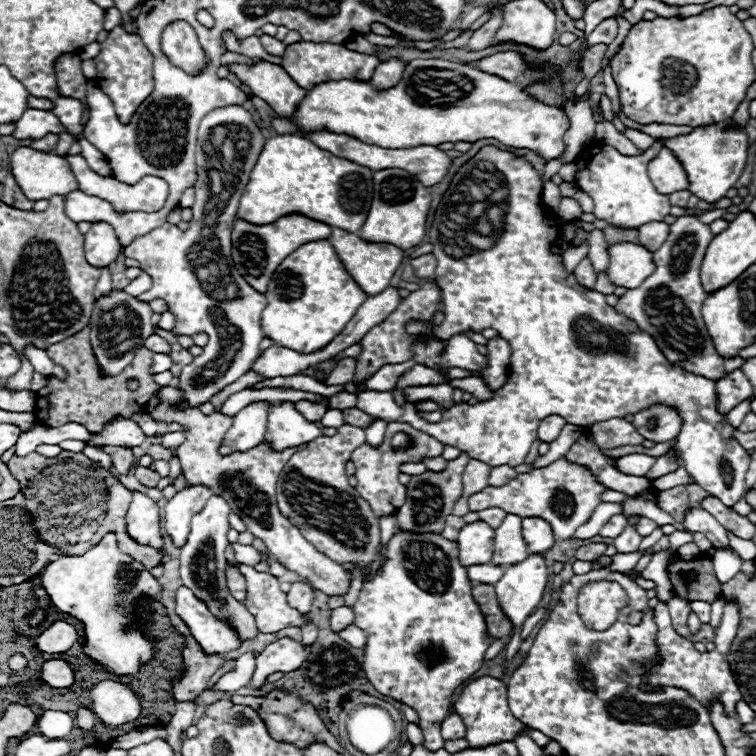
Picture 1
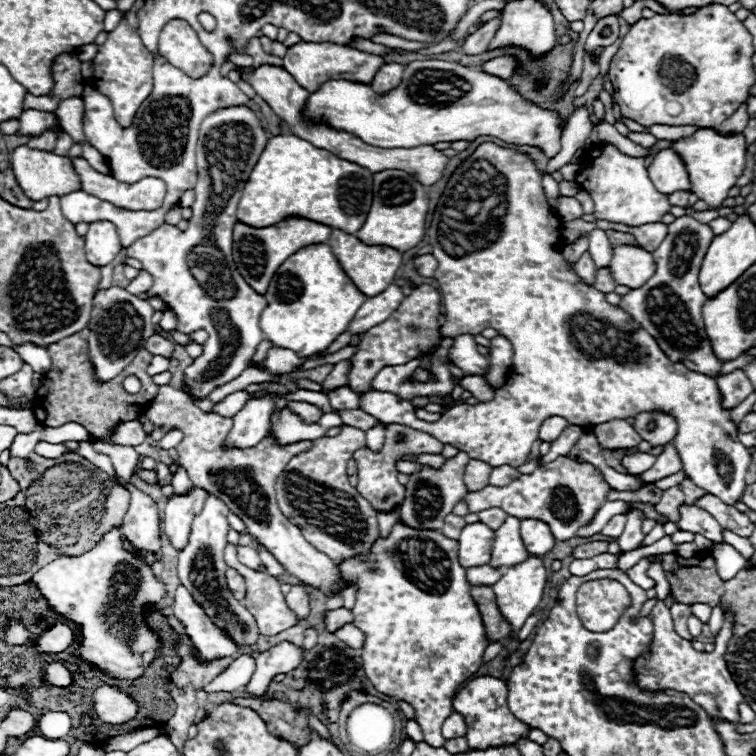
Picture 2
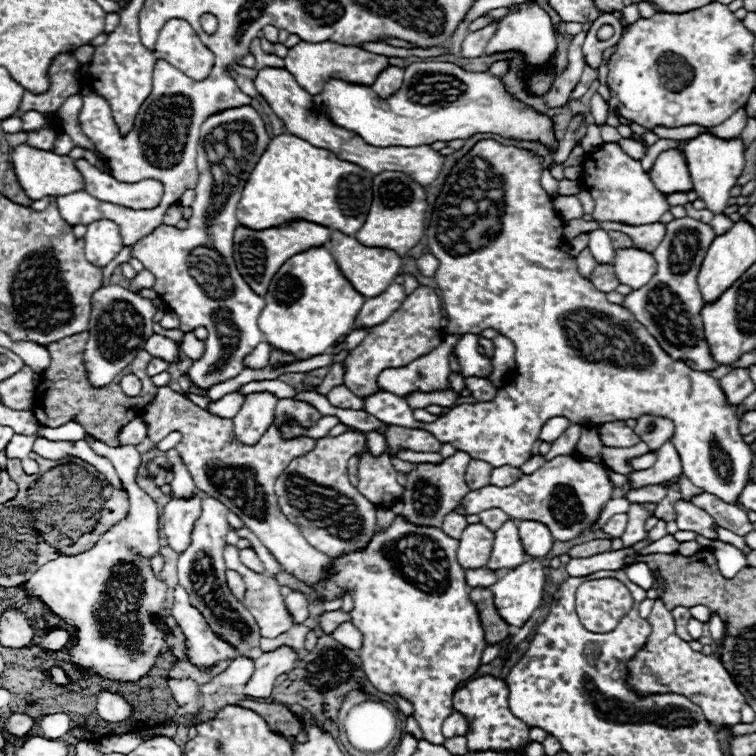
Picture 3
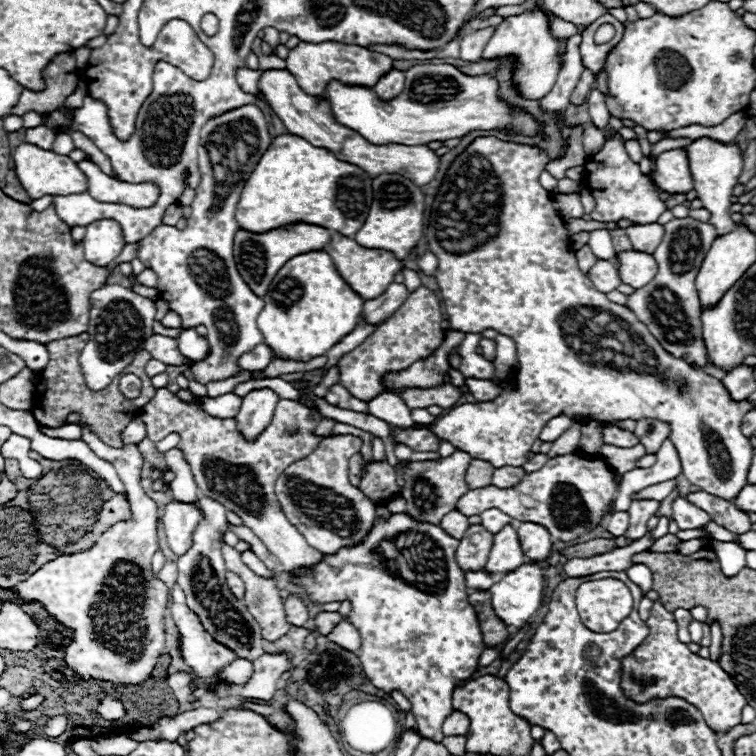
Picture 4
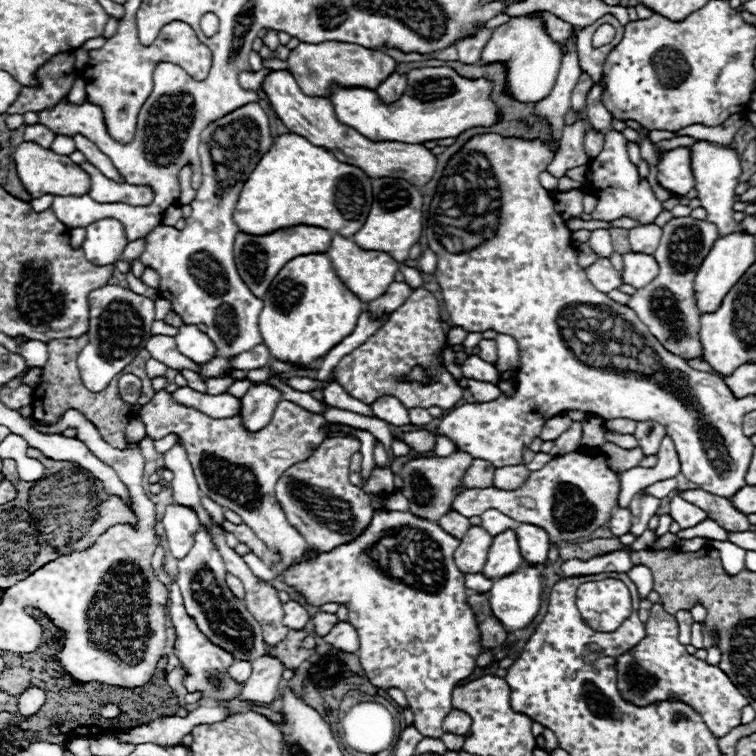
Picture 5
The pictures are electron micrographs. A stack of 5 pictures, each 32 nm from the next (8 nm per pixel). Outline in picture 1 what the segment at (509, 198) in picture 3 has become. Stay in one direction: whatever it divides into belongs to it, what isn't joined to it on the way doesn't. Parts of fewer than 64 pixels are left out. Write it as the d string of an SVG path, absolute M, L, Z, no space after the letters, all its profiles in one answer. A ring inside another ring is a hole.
M492 144L482 146L476 156L472 156L454 174L428 230L428 240L434 244L432 254L438 258L434 278L442 290L442 306L446 318L440 326L434 327L412 320L406 325L406 331L414 335L434 333L438 338L446 340L462 332L494 328L512 346L510 378L506 386L494 392L492 400L478 402L474 406L454 404L452 408L444 410L442 420L434 424L422 420L414 404L406 402L404 406L398 406L390 392L360 392L356 408L386 422L406 422L412 428L438 438L442 444L460 448L462 452L470 454L470 458L482 460L488 466L508 464L516 468L524 464L532 442L538 440L538 426L546 416L558 414L566 418L568 424L588 426L610 418L626 418L628 414L638 414L640 410L656 404L674 406L682 420L682 430L678 432L674 444L682 466L700 488L720 498L726 506L734 506L746 488L744 476L748 472L750 454L734 438L736 428L726 422L726 414L720 414L716 408L716 382L692 374L682 366L666 360L654 338L650 338L650 334L644 330L638 330L634 320L606 304L604 294L582 288L576 276L566 272L562 256L552 252L552 244L558 240L558 236L558 224L552 220L542 198L542 178L536 174L532 164L522 156L500 150Z

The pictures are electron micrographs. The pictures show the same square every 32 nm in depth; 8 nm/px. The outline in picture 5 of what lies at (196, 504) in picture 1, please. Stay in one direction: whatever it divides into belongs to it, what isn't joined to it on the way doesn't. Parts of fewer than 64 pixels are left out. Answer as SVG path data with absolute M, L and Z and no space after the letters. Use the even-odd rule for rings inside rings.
M172 504L166 508L162 524L166 530L168 548L172 556L182 560L194 544L194 534L198 530L198 516L192 510L186 510L184 506Z

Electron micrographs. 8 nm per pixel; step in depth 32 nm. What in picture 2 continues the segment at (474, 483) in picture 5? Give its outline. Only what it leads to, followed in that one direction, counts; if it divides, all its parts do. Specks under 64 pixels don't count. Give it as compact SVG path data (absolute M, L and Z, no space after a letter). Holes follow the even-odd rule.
M470 460L468 466L466 466L466 472L464 472L464 482L466 482L468 492L474 492L474 490L480 490L480 488L488 486L490 472L492 472L492 468L486 462Z

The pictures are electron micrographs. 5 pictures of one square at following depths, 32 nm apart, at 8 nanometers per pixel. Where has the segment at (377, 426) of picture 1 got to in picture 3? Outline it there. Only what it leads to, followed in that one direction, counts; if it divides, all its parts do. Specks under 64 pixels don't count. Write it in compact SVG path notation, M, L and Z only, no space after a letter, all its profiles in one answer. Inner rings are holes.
M368 432L368 448L370 448L370 452L372 452L374 456L382 456L384 446L386 446L384 436L380 436L380 434L376 434L376 432Z

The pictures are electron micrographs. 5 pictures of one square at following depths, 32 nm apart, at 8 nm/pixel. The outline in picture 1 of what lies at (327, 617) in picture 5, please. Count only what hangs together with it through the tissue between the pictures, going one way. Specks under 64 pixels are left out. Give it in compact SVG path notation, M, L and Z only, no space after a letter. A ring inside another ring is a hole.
M340 606L340 608L332 610L332 614L330 614L330 628L334 632L340 632L340 630L344 630L350 624L354 624L354 612L352 612L352 608Z

